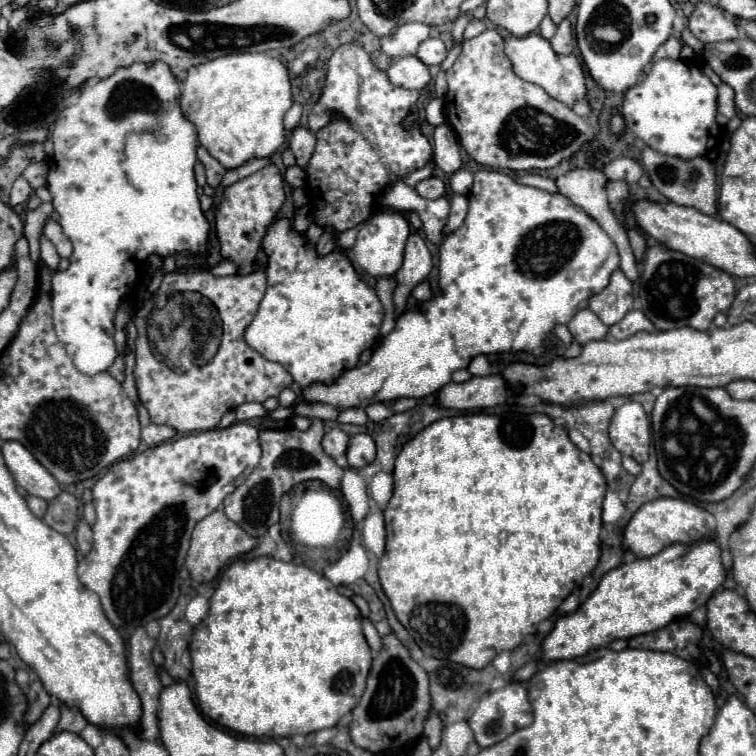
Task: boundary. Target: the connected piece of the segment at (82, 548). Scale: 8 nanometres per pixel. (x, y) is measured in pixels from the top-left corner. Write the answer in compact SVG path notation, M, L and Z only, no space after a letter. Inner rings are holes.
M79 520L77 524L77 546L79 546L79 552L83 556L87 556L87 552L91 550L91 544L93 544L93 532L91 532L91 526L85 522L85 520Z

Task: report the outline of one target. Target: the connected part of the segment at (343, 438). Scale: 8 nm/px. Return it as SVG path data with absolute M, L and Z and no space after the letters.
M333 428L333 430L329 430L329 432L325 432L325 436L323 436L323 450L331 456L331 458L339 458L339 456L343 456L345 454L345 450L347 450L347 444L349 444L349 436L343 432L343 430L339 430L339 428Z

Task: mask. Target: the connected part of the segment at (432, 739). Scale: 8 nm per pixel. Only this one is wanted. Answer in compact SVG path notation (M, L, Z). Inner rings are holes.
M431 714L429 720L425 722L425 732L423 732L423 736L427 738L431 750L437 750L437 746L441 742L441 730L443 730L443 722L439 720L437 714Z

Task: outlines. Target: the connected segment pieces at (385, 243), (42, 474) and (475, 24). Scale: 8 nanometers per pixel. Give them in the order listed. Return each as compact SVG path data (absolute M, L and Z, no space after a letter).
M385 210L385 212L379 212L375 216L371 216L359 230L357 234L357 244L351 248L349 252L349 258L351 262L361 268L363 272L367 272L369 276L375 276L375 278L387 278L387 276L393 276L401 264L403 264L403 250L405 250L405 242L411 234L411 226L409 222L405 220L403 214L399 212L393 212L393 210Z
M7 440L1 444L1 454L15 482L23 486L31 496L39 496L43 500L53 500L59 496L61 488L57 480L19 444L19 440Z
M471 20L463 32L463 38L475 38L479 36L483 30L487 30L487 24L485 20Z

